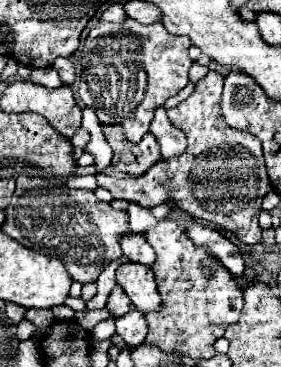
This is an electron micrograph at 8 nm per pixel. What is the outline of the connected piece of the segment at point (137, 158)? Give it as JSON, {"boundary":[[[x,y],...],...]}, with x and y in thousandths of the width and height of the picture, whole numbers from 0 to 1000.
{"boundary":[[[381,341],[367,346],[367,362],[402,406],[395,455],[416,466],[445,466],[473,482],[502,482],[537,450],[552,450],[573,433],[566,395],[537,362],[523,362],[509,384],[488,395],[445,384],[423,341]]]}

